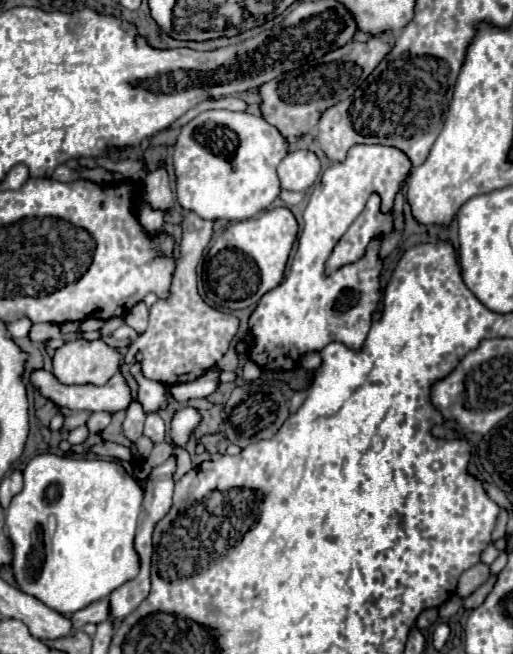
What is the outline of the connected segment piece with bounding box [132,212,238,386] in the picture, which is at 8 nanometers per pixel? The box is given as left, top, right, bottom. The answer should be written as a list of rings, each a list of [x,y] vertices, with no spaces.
[[[186,212],[182,218],[184,236],[180,242],[180,258],[176,260],[172,294],[168,300],[158,300],[150,308],[148,328],[132,344],[142,352],[142,374],[150,380],[172,386],[200,378],[204,372],[208,372],[208,368],[220,362],[238,332],[238,318],[234,314],[224,314],[208,306],[196,288],[196,264],[214,234],[212,226],[214,222],[204,222],[204,218],[196,218],[192,212]]]

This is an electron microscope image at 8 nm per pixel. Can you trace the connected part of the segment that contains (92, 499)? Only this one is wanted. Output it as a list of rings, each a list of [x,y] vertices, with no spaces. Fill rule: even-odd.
[[[38,454],[34,456],[26,470],[24,470],[24,488],[20,494],[16,494],[10,502],[8,514],[6,514],[6,530],[8,530],[8,538],[14,546],[14,560],[12,560],[12,572],[16,576],[16,582],[20,586],[22,592],[36,596],[38,600],[42,600],[48,608],[60,612],[60,614],[72,614],[84,606],[88,606],[94,600],[106,598],[110,596],[112,590],[116,590],[118,586],[122,586],[124,582],[132,580],[138,570],[138,554],[134,552],[134,532],[140,520],[140,512],[142,512],[142,488],[138,486],[138,482],[116,462],[112,460],[98,460],[98,458],[68,458],[68,456],[56,456],[56,454]]]

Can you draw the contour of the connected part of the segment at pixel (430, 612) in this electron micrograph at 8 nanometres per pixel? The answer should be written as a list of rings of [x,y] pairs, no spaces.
[[[438,608],[426,609],[417,618],[416,627],[419,630],[430,629],[437,621],[438,616]]]

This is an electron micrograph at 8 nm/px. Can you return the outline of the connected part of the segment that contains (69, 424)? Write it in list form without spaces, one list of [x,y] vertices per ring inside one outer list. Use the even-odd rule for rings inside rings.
[[[74,412],[74,414],[70,414],[70,416],[66,418],[66,422],[64,422],[64,430],[72,430],[72,428],[76,428],[76,426],[86,424],[88,416],[90,416],[90,414],[86,414],[86,412]]]

